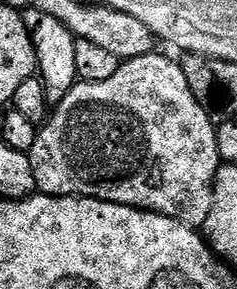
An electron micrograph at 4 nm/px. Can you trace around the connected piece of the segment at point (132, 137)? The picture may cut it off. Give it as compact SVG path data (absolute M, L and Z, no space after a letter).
M156 51L149 55L141 55L137 59L129 59L122 62L117 71L105 83L89 83L79 81L71 88L69 95L57 106L42 125L37 135L37 143L33 143L30 151L30 159L33 163L33 179L36 190L48 197L92 197L118 205L128 205L134 209L144 209L150 213L160 213L169 219L177 219L182 225L202 227L205 219L209 219L209 211L213 207L213 187L215 176L221 164L219 156L219 135L216 122L212 121L205 107L193 99L193 91L189 91L189 83L185 79L185 71L178 60L170 61L162 57L162 52Z

